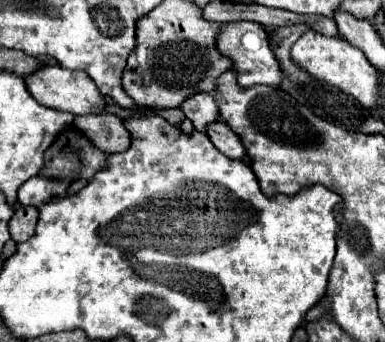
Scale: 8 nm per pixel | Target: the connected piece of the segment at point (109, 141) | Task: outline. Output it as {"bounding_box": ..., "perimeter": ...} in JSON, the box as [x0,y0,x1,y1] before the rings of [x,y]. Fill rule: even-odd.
{"bounding_box":[75,113,131,153],"perimeter":[[[97,113],[97,115],[77,115],[75,127],[83,131],[89,141],[103,153],[127,151],[131,143],[130,133],[117,115]]]}

